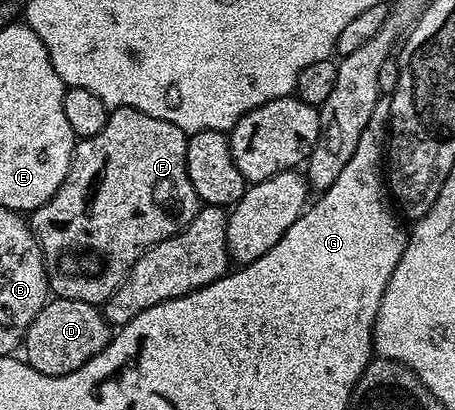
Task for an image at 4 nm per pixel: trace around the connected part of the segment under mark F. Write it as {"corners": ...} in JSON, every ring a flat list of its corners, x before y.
{"corners":[[116,106,108,113,105,128,101,128,101,132,97,132,97,136,89,136,76,141,75,155,71,158,69,172,65,176,61,188,57,188,57,192,48,202,41,204,29,214,29,225,35,234,35,239,39,241,39,247,43,250,43,265,47,267,47,285,54,297,96,304,106,302,107,297,127,279,127,272,134,262,150,246,156,246,161,240,173,237,195,219,195,215,201,209,201,203,187,175,188,137,189,135,184,130,177,128,177,124,169,124,169,120,157,120,157,116,149,116,145,112,134,110,132,106]]}

